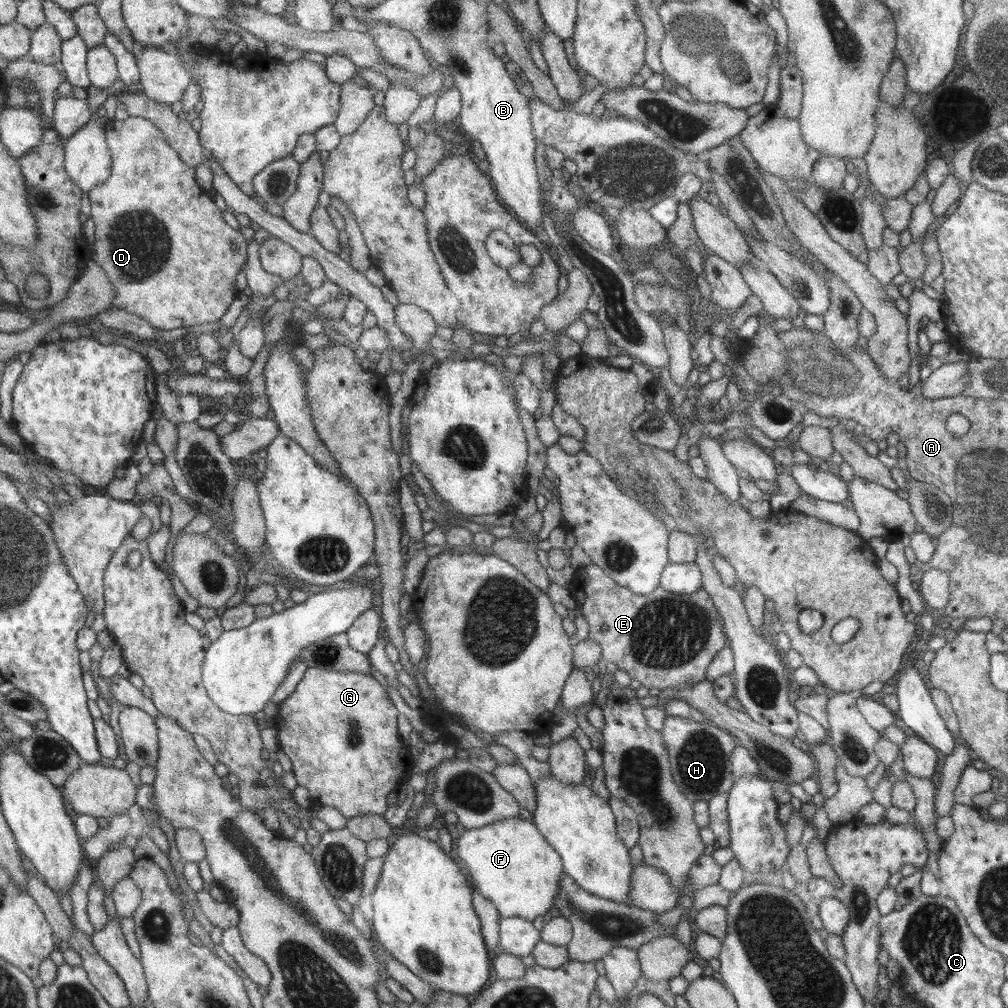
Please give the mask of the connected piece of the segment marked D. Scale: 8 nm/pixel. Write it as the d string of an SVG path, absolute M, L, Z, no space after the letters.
M129 116L126 120L108 120L105 124L105 135L111 150L111 175L106 182L89 190L91 202L91 216L96 224L95 249L92 260L107 274L108 280L115 290L113 308L124 309L132 314L145 318L155 328L174 330L174 328L188 327L195 324L208 324L219 322L221 316L226 314L228 306L232 304L239 291L236 288L236 276L248 258L247 240L240 231L230 228L223 220L223 213L211 198L210 194L196 183L195 168L188 166L180 155L165 141L163 132L158 127L141 116Z

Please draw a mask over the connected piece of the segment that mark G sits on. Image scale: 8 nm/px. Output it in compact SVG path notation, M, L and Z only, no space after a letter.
M308 667L294 693L278 707L274 726L278 733L279 750L290 758L297 783L307 788L310 796L324 808L332 806L346 818L383 815L388 808L386 796L405 783L413 772L415 752L398 734L398 709L372 674Z

